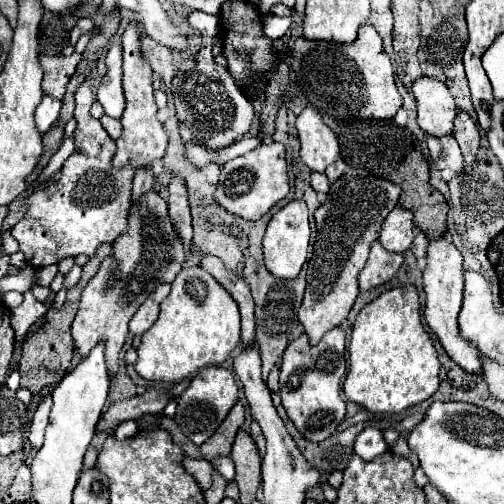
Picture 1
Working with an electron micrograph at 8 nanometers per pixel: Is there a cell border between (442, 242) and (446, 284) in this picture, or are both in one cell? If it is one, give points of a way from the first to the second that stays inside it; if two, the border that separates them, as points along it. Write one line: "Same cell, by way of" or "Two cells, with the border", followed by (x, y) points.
Same cell, by way of (445, 263)

